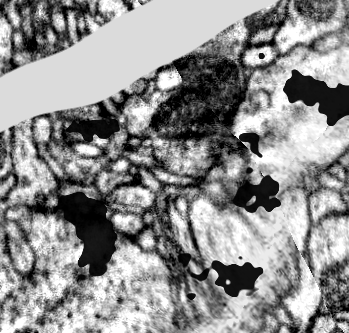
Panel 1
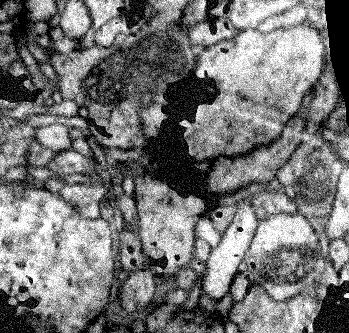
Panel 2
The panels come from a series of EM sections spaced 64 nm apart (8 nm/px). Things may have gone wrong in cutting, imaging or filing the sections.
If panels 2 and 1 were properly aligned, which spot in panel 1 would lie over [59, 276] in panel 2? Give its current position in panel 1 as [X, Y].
[111, 304]

